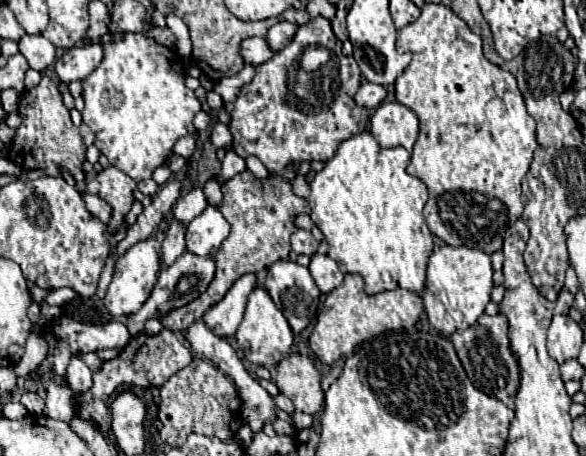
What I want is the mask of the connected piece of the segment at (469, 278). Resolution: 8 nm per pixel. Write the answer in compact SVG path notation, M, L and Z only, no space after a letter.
M442 244L438 252L428 260L428 276L424 290L424 306L430 324L440 330L444 336L450 336L458 328L470 328L480 314L484 314L486 304L490 302L492 284L492 260L490 254L470 248L470 246L448 246Z

